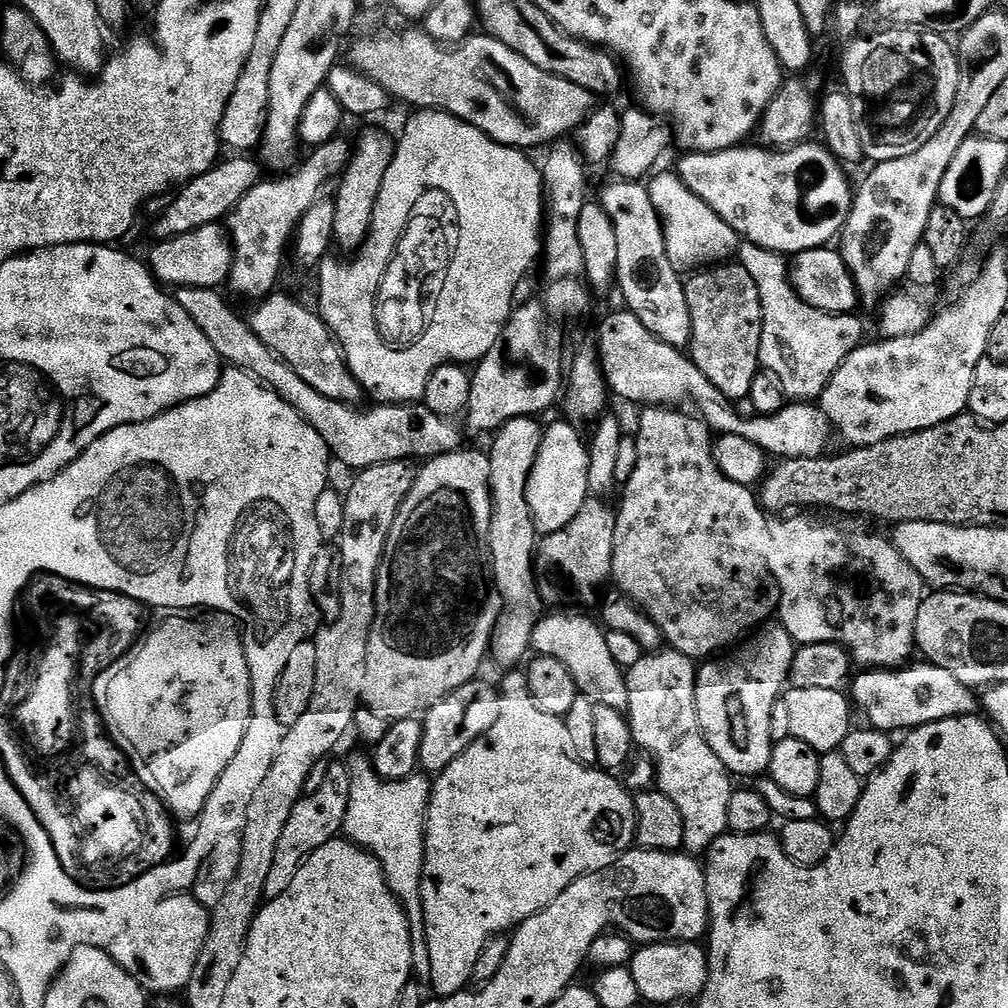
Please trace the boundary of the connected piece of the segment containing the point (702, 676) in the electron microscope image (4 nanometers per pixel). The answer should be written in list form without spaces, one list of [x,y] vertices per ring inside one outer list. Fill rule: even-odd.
[[[768,622],[735,650],[709,659],[712,660],[709,664],[699,665],[696,673],[698,722],[710,750],[718,754],[733,777],[760,778],[767,773],[774,743],[774,706],[789,683],[797,649],[796,641],[783,624]]]

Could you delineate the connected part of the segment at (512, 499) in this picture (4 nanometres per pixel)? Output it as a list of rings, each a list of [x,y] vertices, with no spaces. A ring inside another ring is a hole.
[[[531,416],[514,418],[501,426],[495,433],[492,444],[492,452],[487,453],[490,462],[490,487],[492,490],[492,521],[490,522],[490,534],[488,535],[488,551],[492,558],[492,575],[494,588],[502,599],[508,603],[508,612],[501,611],[496,618],[496,628],[492,631],[492,643],[490,645],[491,659],[496,659],[504,667],[504,670],[512,670],[525,663],[524,655],[529,655],[532,647],[532,631],[538,619],[538,611],[532,604],[541,603],[540,593],[536,591],[536,570],[534,561],[538,555],[538,533],[536,523],[532,521],[530,506],[528,505],[528,475],[536,461],[536,455],[540,449],[540,437],[542,424],[539,419]]]

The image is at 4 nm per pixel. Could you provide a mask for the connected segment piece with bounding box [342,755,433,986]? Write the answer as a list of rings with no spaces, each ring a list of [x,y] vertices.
[[[367,755],[347,757],[350,774],[350,802],[342,829],[352,843],[364,848],[380,863],[386,882],[408,916],[412,935],[412,974],[421,985],[431,985],[430,946],[422,910],[424,877],[424,826],[428,822],[428,803],[433,781],[424,774],[404,780],[383,780]]]

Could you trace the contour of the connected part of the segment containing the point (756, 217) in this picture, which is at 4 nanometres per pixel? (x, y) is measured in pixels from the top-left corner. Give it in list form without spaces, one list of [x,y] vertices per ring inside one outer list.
[[[820,142],[783,150],[748,147],[685,153],[676,173],[688,190],[747,243],[783,256],[831,245],[843,233],[854,199],[841,161]]]

